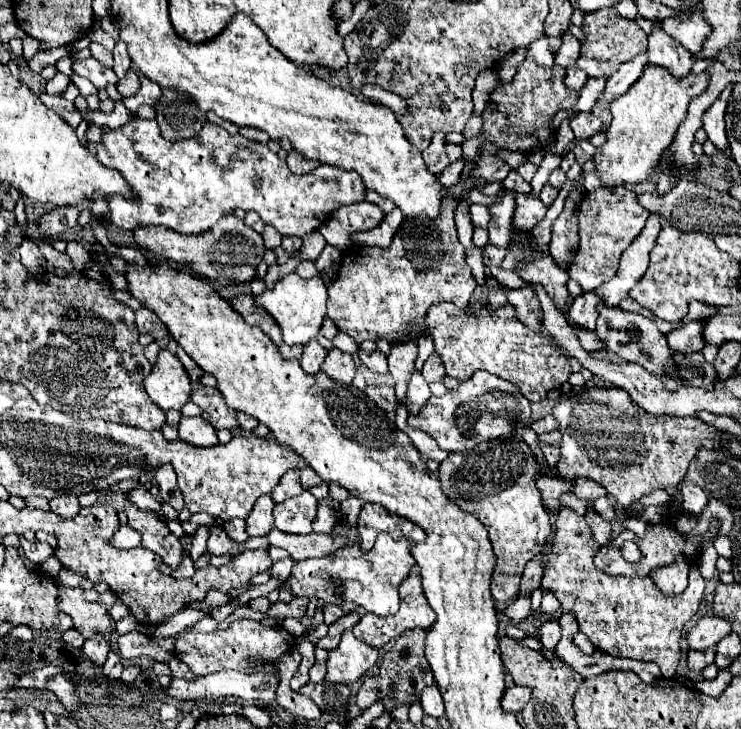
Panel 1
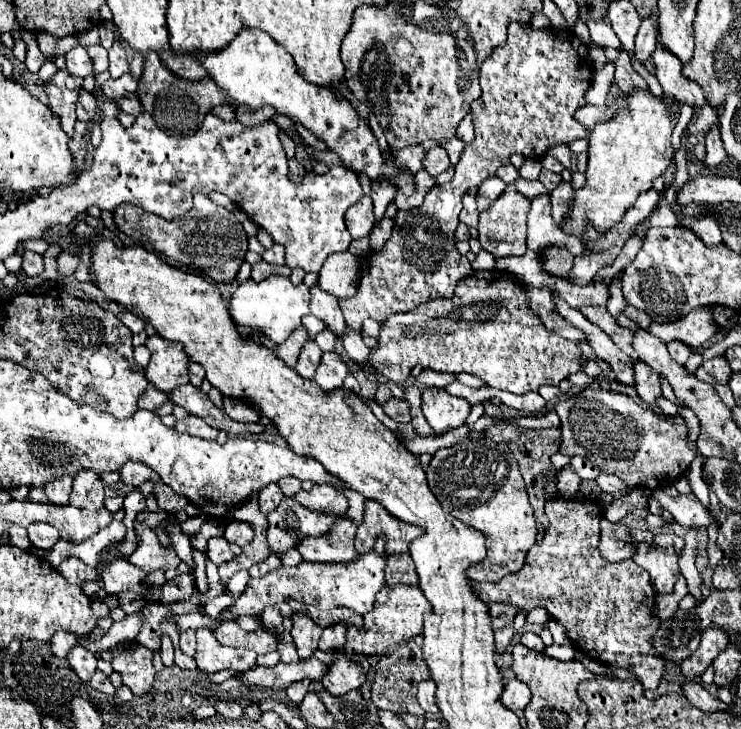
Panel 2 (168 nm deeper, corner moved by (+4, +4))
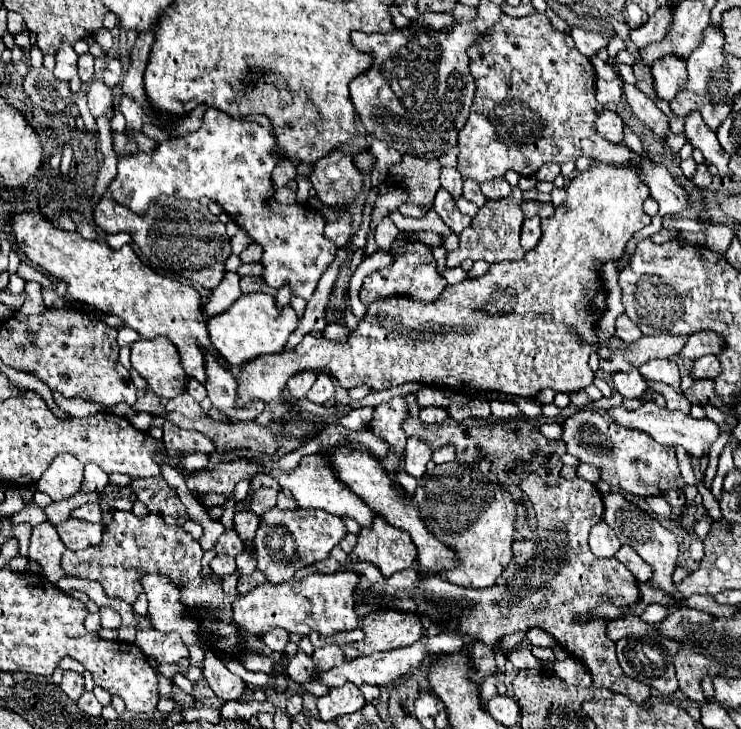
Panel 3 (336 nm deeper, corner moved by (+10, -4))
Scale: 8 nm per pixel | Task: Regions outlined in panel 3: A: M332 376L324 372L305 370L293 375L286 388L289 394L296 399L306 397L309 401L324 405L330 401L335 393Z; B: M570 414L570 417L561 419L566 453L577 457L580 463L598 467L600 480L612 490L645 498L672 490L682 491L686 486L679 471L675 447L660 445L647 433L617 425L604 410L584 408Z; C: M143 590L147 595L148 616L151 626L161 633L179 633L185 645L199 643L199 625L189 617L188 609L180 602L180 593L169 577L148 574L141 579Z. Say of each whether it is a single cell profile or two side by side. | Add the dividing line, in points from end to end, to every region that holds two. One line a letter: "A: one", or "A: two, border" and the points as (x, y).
A: two, border (318, 372), (314, 383), (305, 394), (306, 396)
B: one
C: one

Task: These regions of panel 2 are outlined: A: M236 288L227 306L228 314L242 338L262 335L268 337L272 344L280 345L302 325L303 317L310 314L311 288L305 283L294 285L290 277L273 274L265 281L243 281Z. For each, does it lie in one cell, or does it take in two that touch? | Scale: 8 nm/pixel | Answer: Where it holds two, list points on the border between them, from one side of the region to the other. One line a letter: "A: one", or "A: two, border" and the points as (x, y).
A: one

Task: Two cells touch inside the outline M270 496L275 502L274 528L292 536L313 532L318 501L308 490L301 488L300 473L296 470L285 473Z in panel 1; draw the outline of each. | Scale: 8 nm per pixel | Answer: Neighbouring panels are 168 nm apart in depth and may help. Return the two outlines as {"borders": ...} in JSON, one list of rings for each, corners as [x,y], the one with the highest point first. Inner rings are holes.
{"borders":[[[[290,470],[285,473],[277,486],[271,491],[271,499],[275,504],[282,503],[286,499],[290,499],[294,495],[297,495],[300,491],[304,491],[300,484],[300,473],[296,470]]],[[[308,490],[273,506],[274,528],[292,536],[313,532],[312,523],[317,514],[317,499]]]]}

